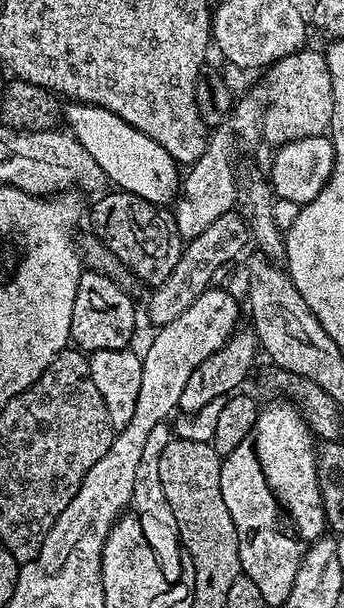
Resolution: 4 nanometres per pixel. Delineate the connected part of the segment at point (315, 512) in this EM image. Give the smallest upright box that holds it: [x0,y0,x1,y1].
[239,399,327,564]

